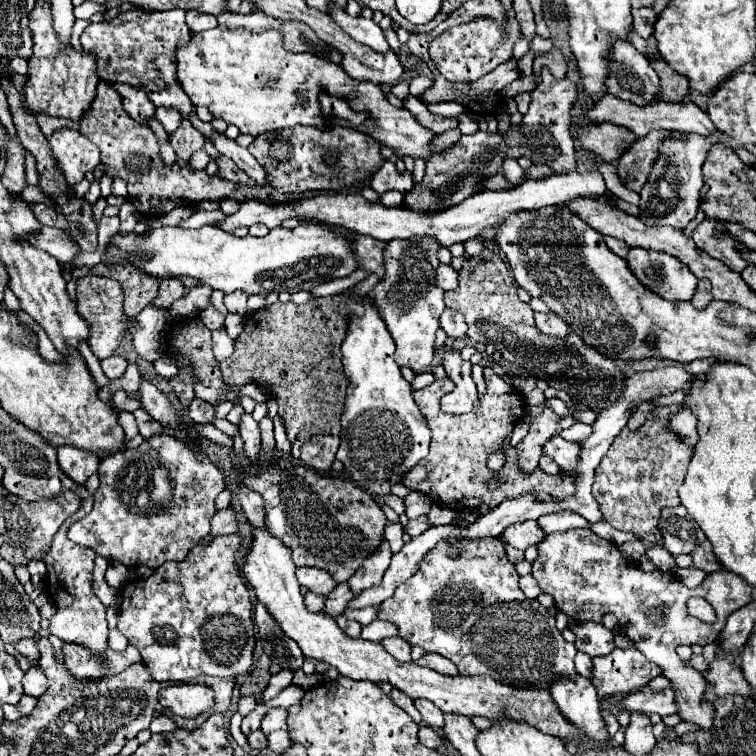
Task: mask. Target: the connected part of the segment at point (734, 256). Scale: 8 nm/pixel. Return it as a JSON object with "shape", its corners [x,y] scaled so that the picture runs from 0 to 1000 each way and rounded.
{"shape":[[[933,287],[914,308],[919,324],[930,332],[935,332],[940,340],[956,345],[970,358],[980,358],[988,353],[983,340],[978,337],[975,327],[970,327],[970,313],[964,308],[956,308],[948,303],[951,292],[943,292],[940,287]]]}

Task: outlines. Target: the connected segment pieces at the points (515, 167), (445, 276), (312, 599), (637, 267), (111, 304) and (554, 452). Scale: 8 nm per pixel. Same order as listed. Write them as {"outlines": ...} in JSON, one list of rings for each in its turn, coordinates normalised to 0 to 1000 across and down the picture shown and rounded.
{"outlines":[[[[671,208],[671,216],[665,218],[665,231],[668,231],[668,237],[679,245],[679,247],[684,247],[684,245],[689,245],[692,239],[697,239],[694,234],[694,226],[687,221],[687,216],[684,216],[684,210],[679,210],[679,208]]],[[[594,348],[578,353],[578,377],[583,377],[583,382],[589,382],[589,385],[604,382],[604,377],[607,377],[604,366],[607,366],[607,358],[599,356]]],[[[403,784],[403,800],[406,800],[406,806],[409,808],[414,808],[414,811],[419,811],[419,808],[427,808],[427,803],[430,803],[430,790],[422,790],[419,784]]],[[[832,329],[829,348],[851,377],[885,398],[911,398],[925,372],[909,351],[880,332]]],[[[115,364],[102,372],[102,414],[118,427],[120,443],[118,443],[118,459],[126,467],[128,475],[139,475],[152,467],[157,454],[165,446],[165,427],[171,419],[163,414],[163,382],[157,372],[142,369],[142,366],[128,366],[128,364]]],[[[734,575],[718,586],[718,599],[726,602],[742,620],[755,623],[755,620],[761,620],[766,586],[755,586],[755,583],[747,583],[739,575]]]]}

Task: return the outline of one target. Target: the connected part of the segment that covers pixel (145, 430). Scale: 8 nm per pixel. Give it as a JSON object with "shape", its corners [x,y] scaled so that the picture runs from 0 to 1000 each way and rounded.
{"shape":[[[181,541],[176,544],[179,554],[181,554],[181,562],[184,562],[184,573],[192,578],[192,581],[200,581],[205,578],[208,573],[216,573],[216,562],[210,557],[205,557],[192,541]]]}

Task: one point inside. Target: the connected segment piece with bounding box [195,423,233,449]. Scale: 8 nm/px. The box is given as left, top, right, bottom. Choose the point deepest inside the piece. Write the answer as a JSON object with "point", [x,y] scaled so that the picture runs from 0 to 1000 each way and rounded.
{"point":[278,570]}

